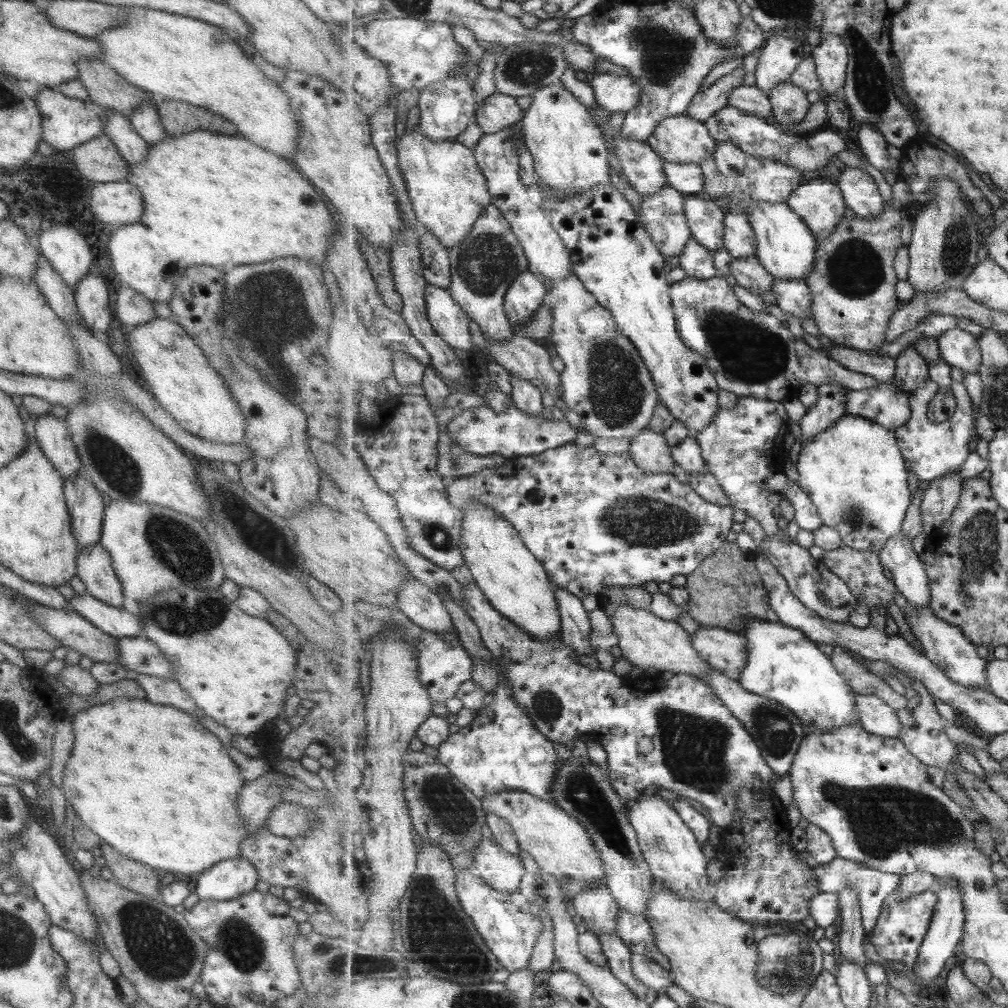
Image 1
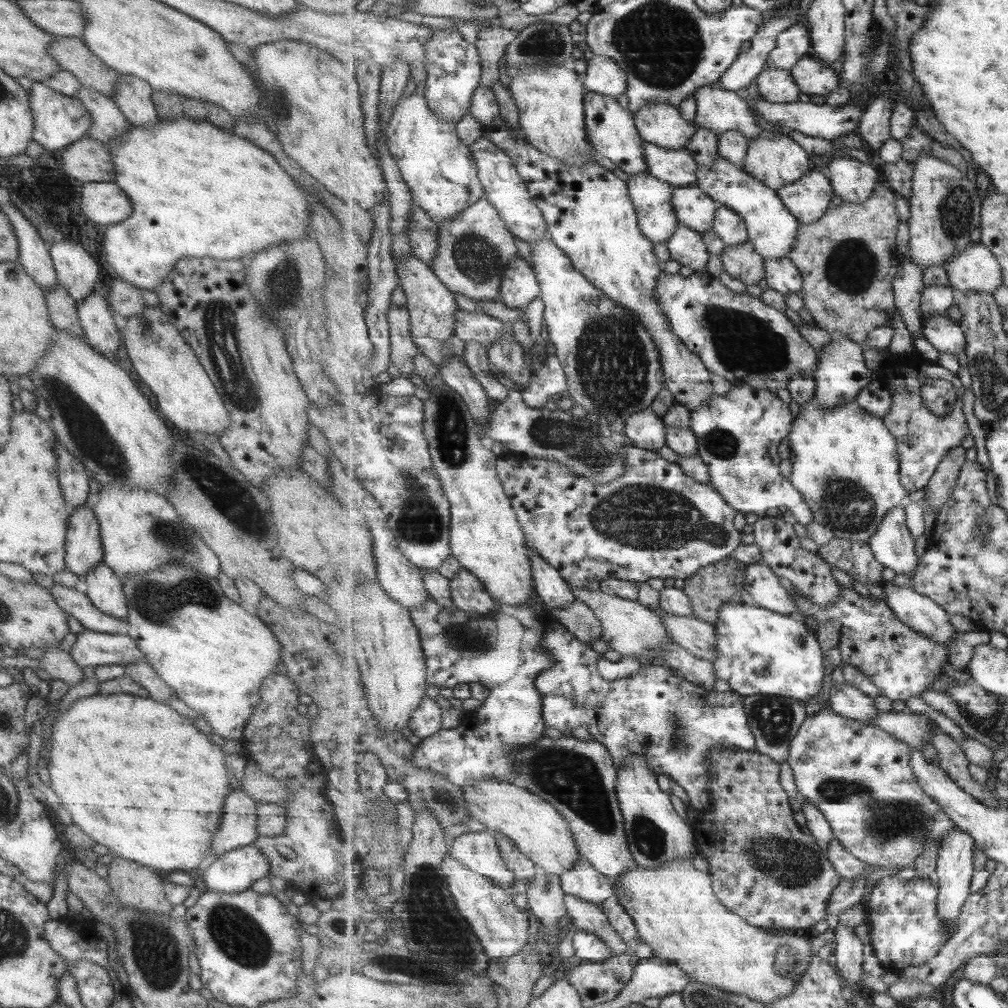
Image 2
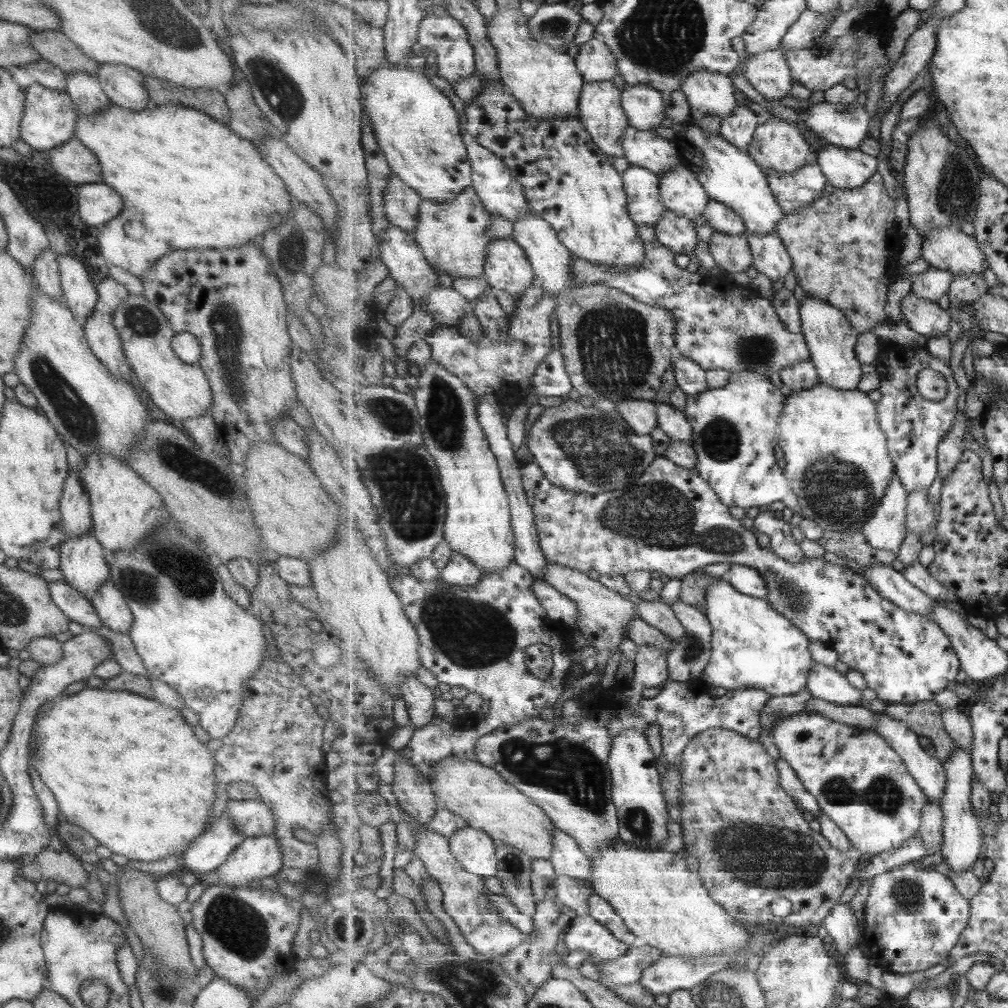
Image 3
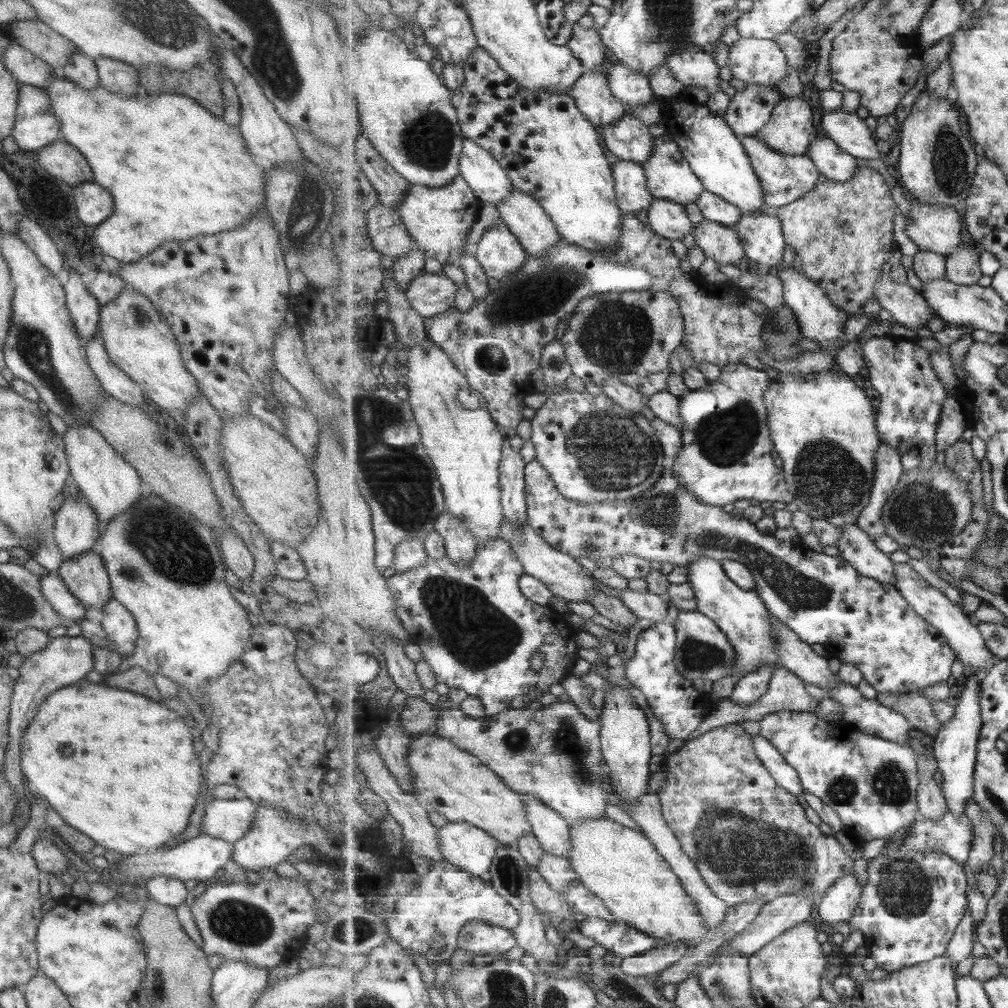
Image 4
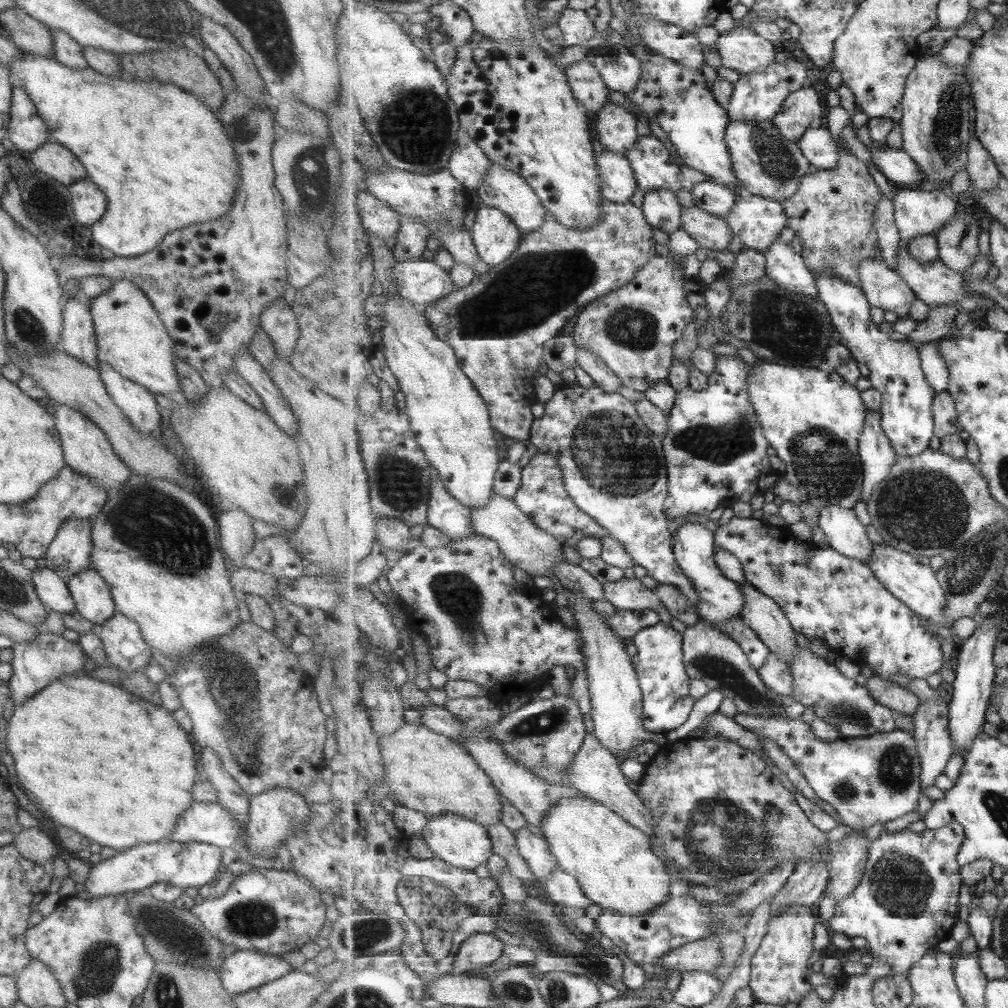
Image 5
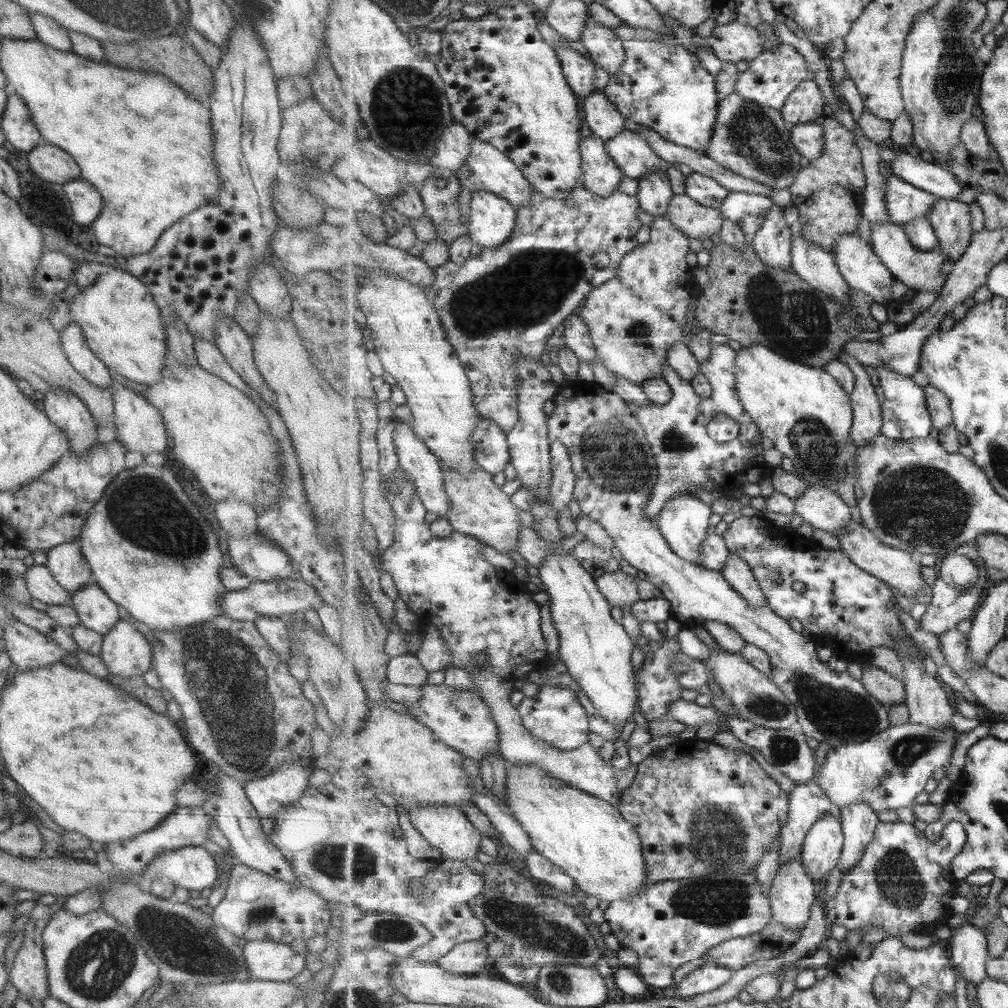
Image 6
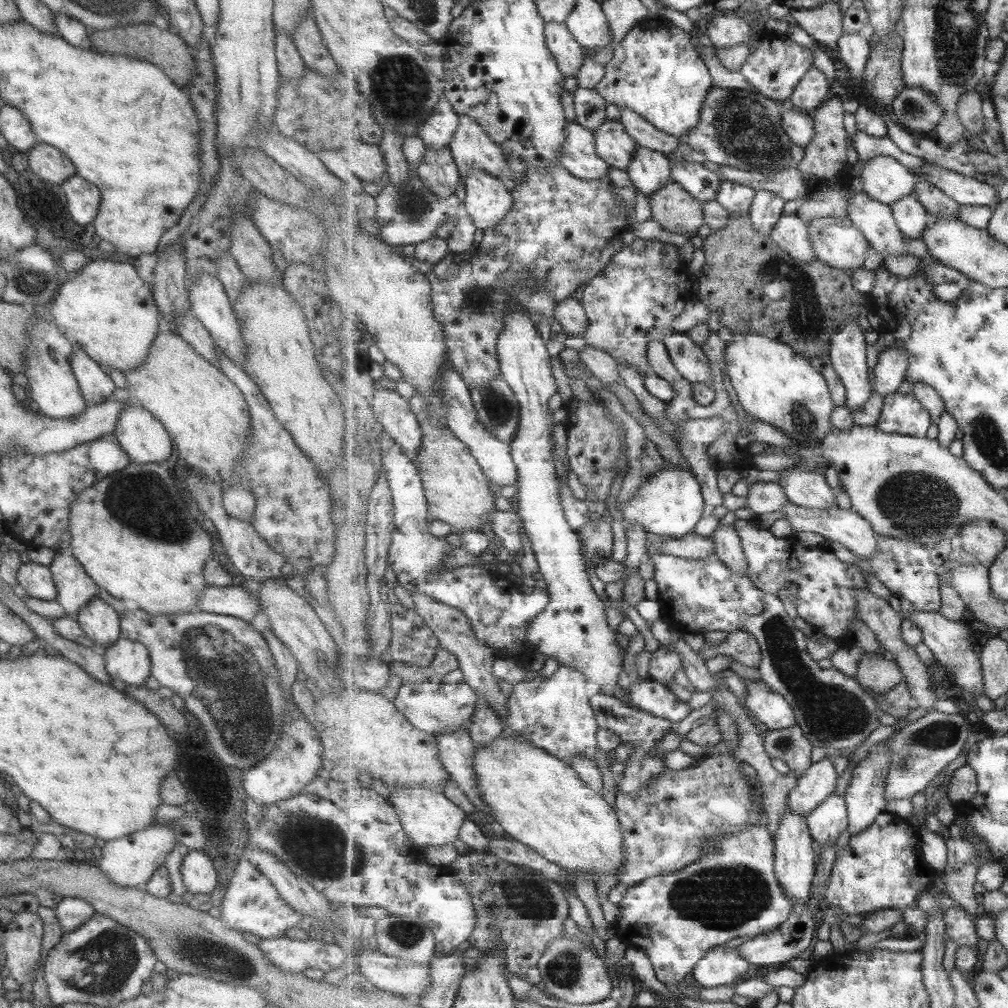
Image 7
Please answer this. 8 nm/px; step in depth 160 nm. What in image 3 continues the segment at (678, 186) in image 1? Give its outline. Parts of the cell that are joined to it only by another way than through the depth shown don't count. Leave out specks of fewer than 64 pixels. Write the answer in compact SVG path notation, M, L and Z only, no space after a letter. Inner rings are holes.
M631 124L625 129L622 143L630 166L648 168L657 176L675 170L685 161L676 140L662 138L651 130L637 130Z

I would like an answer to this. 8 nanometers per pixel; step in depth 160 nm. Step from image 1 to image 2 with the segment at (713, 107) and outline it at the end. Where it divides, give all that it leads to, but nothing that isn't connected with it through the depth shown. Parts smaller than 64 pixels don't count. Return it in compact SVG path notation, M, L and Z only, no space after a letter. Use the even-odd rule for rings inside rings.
M789 9L786 13L778 12L769 16L767 23L761 27L754 40L751 40L749 51L741 53L738 60L725 72L718 82L725 90L744 93L753 80L765 71L769 55L777 46L778 36L790 26L797 24L799 9Z

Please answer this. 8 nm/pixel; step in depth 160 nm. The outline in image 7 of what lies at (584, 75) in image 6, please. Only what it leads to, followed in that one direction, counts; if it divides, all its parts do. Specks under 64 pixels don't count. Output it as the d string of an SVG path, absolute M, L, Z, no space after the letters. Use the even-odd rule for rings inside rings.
M546 22L546 39L564 76L577 78L583 67L585 55L580 42L571 34L566 24Z

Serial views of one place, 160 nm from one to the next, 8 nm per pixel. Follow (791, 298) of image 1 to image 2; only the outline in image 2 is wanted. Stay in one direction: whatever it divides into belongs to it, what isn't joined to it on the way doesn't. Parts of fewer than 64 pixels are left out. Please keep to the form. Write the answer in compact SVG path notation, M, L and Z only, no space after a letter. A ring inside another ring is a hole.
M765 258L766 276L765 280L770 288L789 296L789 294L801 292L804 280L801 271L795 263L788 258Z

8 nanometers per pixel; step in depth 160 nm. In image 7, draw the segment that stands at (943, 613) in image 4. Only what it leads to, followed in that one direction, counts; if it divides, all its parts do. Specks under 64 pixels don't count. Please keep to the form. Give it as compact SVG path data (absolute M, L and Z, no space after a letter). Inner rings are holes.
M789 501L781 510L786 519L791 521L796 532L815 532L821 534L826 540L843 543L849 551L859 556L861 559L874 558L879 551L879 540L876 532L873 531L872 523L863 518L857 511L850 509L833 510L811 510L810 508L801 508L794 502Z

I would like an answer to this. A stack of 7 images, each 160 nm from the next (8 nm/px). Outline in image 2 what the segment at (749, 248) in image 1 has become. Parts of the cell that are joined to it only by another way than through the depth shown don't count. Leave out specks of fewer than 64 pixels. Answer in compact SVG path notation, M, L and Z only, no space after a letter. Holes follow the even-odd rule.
M721 206L718 209L714 229L728 246L745 244L750 240L745 220L729 207Z

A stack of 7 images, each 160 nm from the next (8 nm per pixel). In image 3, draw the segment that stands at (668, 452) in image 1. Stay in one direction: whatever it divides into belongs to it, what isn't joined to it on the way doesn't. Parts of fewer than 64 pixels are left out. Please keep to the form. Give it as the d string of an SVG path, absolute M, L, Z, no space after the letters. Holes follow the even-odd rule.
M629 400L616 404L616 410L639 437L650 435L659 427L658 406L653 401Z

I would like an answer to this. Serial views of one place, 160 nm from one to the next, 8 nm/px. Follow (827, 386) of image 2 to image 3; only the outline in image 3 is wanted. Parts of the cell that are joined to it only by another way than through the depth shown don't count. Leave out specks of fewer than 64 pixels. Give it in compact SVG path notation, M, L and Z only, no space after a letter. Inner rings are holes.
M806 295L801 301L802 332L809 345L813 364L817 367L821 383L839 390L857 390L863 370L857 356L857 343L861 332L855 330L848 316L839 308L820 298Z

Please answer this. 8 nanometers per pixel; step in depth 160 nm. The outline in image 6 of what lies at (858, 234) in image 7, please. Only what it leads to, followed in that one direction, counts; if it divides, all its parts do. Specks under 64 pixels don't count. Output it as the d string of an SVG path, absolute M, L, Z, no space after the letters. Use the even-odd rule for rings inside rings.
M854 234L842 236L833 253L836 256L840 271L852 288L865 291L879 304L888 306L893 300L894 274L883 264L883 261L863 238Z

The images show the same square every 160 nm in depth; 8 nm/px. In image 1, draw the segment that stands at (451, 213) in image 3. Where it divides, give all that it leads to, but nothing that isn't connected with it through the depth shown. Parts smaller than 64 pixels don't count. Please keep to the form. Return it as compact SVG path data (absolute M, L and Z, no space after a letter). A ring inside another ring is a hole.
M491 205L486 208L472 233L450 249L452 262L452 285L449 292L459 306L474 320L482 333L491 343L499 343L514 336L514 326L504 309L508 290L513 283L527 270L530 262L512 229L512 224L504 218L502 210Z

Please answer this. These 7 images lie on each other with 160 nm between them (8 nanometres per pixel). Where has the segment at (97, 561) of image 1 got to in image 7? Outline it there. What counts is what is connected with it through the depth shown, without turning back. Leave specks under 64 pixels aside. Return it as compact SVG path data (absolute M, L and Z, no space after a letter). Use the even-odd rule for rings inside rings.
M121 634L107 648L103 648L101 656L109 677L125 685L141 686L150 678L148 650L140 642Z

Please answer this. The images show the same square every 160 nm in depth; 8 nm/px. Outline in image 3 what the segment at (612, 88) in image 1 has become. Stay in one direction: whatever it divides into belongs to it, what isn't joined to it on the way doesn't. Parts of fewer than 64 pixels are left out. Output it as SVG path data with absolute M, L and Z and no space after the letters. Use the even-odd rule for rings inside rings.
M594 37L581 45L576 64L586 82L612 81L620 74L616 54Z

